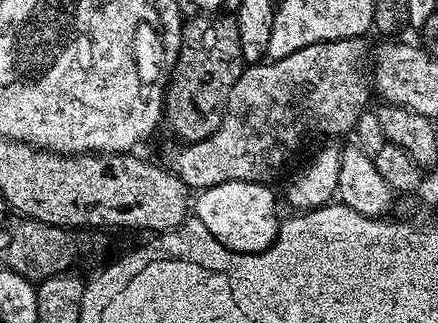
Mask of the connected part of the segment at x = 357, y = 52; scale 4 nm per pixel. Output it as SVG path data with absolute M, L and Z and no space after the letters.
M367 36L351 37L350 39L338 39L337 41L327 41L326 43L314 43L310 47L302 47L302 51L294 51L294 55L283 57L277 61L269 60L267 63L252 63L245 68L240 74L238 83L230 91L230 99L228 106L224 112L222 123L218 127L218 131L214 131L206 139L194 141L191 143L181 144L180 150L172 157L170 168L177 177L184 180L189 190L199 191L209 189L218 183L226 183L227 181L254 181L257 183L268 183L273 179L272 176L299 151L303 145L311 143L315 137L340 137L343 133L351 134L356 128L358 119L369 108L368 105L368 89L370 93L370 77L364 74L364 56L368 53Z

